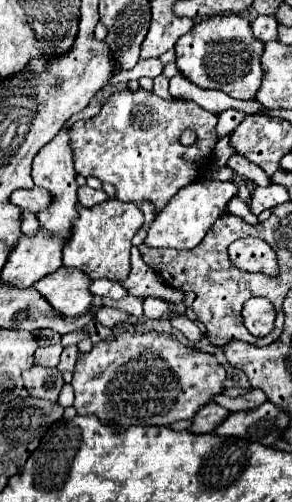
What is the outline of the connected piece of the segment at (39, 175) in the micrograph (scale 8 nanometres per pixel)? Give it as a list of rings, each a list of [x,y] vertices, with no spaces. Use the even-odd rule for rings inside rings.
[[[63,127],[47,145],[43,145],[43,149],[39,149],[39,153],[33,159],[33,181],[35,181],[35,185],[45,187],[53,195],[51,207],[45,211],[39,211],[37,219],[39,219],[41,227],[45,227],[47,231],[57,231],[65,239],[69,237],[69,231],[71,231],[71,219],[77,215],[77,183],[75,183],[73,151],[71,151],[69,139],[71,139],[69,129]]]

